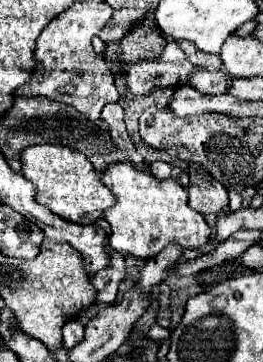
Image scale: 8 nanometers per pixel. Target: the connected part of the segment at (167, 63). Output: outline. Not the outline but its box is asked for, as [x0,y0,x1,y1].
[120,42,194,94]

